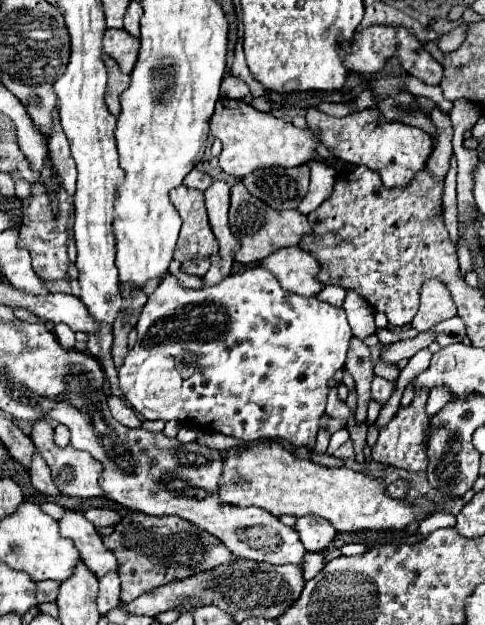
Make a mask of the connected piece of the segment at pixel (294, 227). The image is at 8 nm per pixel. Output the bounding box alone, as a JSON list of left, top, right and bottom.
[229,180,311,264]

